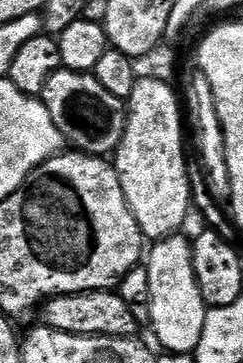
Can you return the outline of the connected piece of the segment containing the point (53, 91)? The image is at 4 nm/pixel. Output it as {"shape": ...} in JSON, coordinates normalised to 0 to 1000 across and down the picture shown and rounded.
{"shape":[[[251,190],[202,212],[169,270],[185,300],[202,300],[202,322],[218,322],[218,344],[235,344],[263,386],[305,413],[346,427],[469,430],[514,366],[523,287],[440,253],[391,204]]]}

